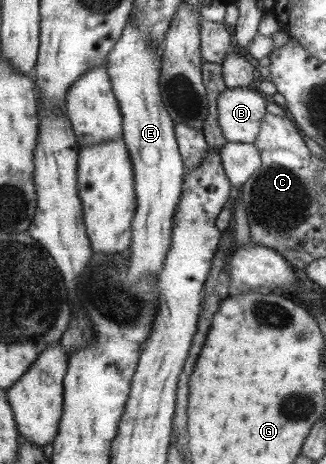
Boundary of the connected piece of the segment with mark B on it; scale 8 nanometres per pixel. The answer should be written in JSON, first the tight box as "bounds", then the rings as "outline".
{"bounds":[218,88,268,144],"outline":[[[225,88],[218,100],[218,111],[219,124],[226,142],[241,144],[254,144],[264,116],[268,114],[265,96],[248,88]]]}

